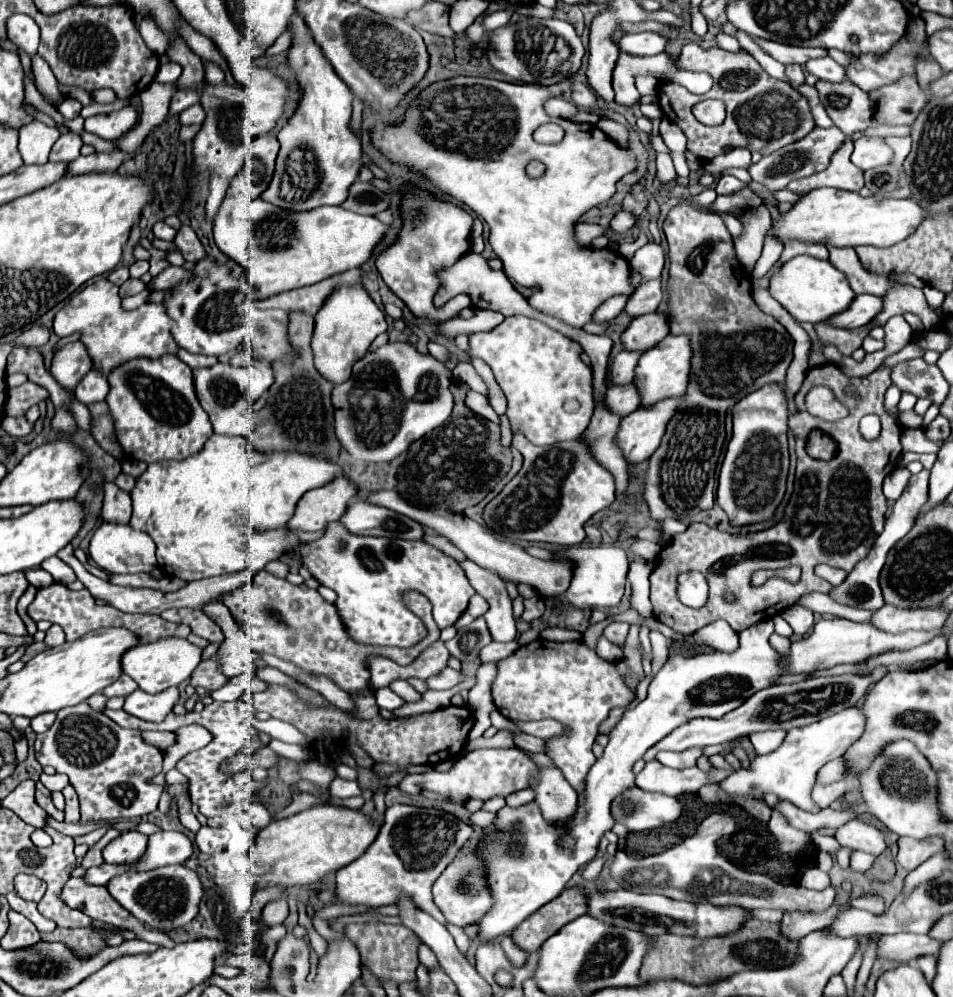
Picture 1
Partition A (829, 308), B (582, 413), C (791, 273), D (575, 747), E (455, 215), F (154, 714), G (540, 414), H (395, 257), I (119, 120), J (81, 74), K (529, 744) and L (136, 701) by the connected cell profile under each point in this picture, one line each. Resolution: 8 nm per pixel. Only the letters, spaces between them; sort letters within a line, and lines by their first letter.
A C
B G
D
E H
F L
I
J
K

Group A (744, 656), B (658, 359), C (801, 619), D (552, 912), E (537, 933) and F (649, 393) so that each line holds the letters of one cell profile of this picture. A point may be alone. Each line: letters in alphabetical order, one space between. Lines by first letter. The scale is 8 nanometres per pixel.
A
B F
C
D E

